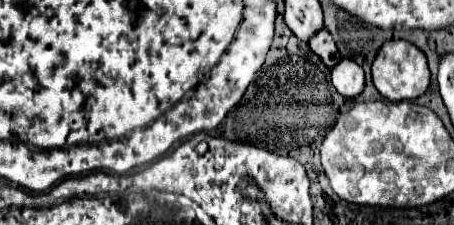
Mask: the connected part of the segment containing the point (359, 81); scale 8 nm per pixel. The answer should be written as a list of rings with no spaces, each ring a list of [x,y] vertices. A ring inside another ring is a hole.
[[[342,58],[332,68],[332,84],[342,96],[358,96],[364,90],[364,70],[348,58]]]

